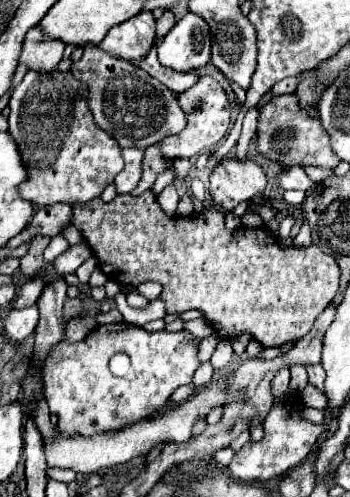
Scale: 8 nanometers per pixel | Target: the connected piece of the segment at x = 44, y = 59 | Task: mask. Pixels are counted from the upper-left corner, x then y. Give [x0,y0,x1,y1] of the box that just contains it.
[21,28,65,72]

